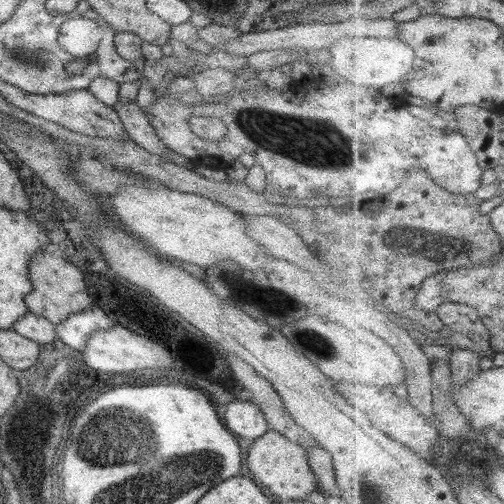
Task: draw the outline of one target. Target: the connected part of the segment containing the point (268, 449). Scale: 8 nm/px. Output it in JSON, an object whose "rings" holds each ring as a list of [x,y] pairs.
{"rings":[[[269,428],[264,436],[255,438],[246,458],[248,468],[256,482],[266,486],[281,500],[304,501],[311,492],[318,490],[319,482],[309,465],[307,450],[295,442],[290,442],[276,430]]]}

